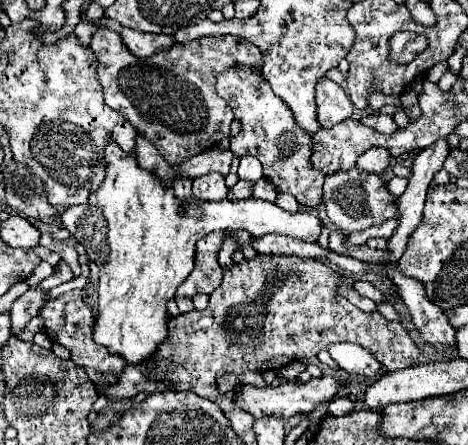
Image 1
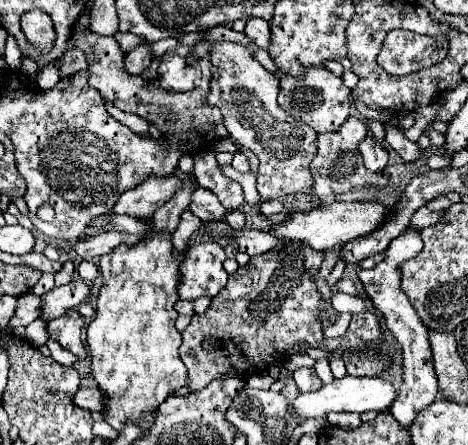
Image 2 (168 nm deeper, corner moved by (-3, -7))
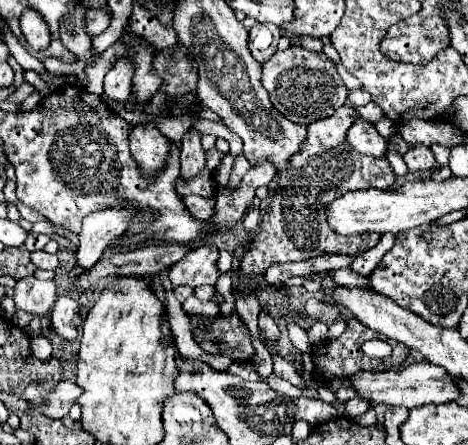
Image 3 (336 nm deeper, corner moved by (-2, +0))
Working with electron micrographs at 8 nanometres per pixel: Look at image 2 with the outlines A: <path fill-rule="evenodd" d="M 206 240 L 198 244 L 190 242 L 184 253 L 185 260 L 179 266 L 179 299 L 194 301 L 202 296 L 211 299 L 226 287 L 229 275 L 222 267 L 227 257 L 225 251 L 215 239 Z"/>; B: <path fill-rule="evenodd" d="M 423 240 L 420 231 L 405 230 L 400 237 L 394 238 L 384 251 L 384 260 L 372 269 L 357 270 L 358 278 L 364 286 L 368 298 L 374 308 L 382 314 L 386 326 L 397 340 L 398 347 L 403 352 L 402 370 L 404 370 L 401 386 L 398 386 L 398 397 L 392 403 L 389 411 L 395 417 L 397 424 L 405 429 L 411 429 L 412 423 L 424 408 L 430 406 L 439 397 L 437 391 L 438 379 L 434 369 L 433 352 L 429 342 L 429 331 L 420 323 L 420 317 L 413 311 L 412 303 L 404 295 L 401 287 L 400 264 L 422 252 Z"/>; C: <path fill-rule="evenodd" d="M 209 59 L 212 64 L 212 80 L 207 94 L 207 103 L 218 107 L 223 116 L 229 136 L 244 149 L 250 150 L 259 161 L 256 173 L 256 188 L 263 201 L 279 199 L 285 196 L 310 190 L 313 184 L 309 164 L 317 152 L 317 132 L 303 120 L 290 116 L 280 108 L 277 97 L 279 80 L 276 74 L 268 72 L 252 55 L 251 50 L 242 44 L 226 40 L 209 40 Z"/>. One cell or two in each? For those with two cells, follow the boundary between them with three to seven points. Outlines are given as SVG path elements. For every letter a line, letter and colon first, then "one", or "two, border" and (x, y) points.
A: one
B: one
C: one

